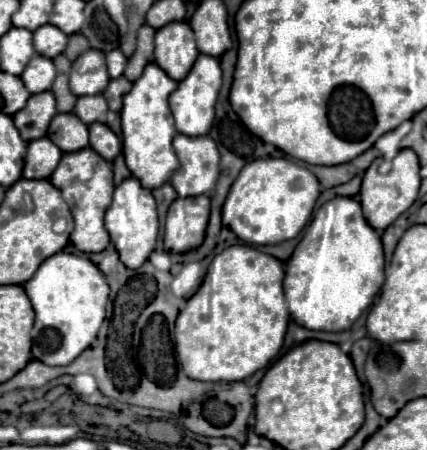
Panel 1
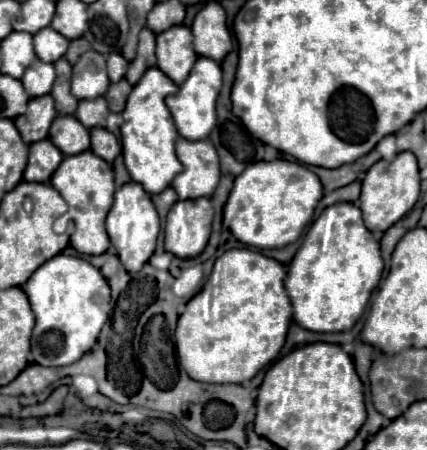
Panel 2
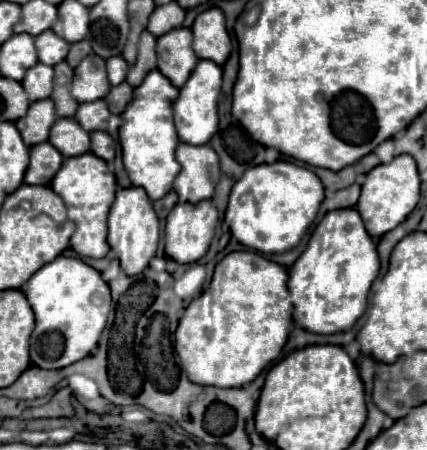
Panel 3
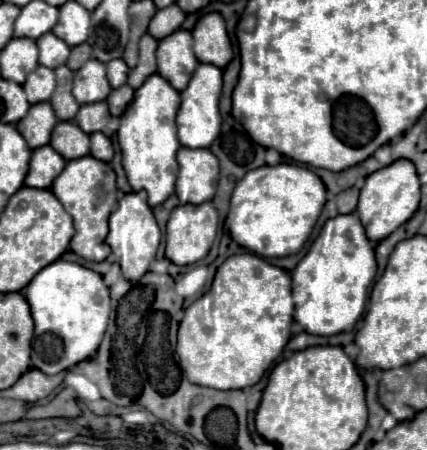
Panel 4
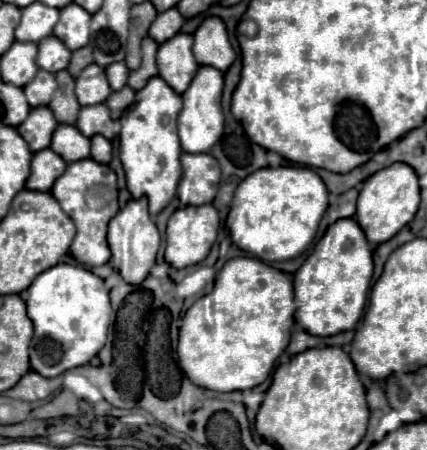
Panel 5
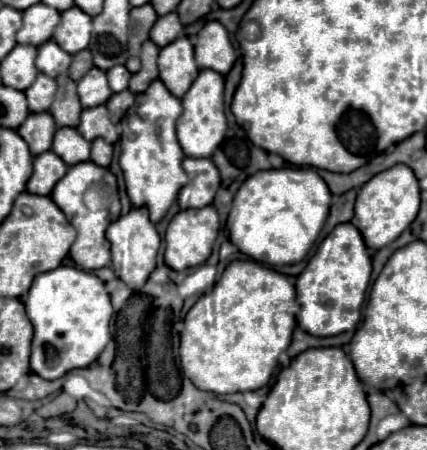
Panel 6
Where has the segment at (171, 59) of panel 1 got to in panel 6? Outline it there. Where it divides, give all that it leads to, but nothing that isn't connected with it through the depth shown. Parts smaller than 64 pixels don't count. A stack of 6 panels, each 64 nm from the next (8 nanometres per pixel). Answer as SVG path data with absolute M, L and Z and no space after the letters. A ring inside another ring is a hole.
M178 38L172 44L164 46L160 50L160 80L164 86L176 96L182 98L188 88L192 86L192 80L198 76L198 66L194 62L194 48L188 38Z

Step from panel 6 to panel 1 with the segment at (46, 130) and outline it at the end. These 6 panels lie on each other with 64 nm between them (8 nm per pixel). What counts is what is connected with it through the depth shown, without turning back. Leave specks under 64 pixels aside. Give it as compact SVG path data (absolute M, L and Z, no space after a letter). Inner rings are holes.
M40 92L40 96L30 96L24 110L16 112L14 124L20 132L20 136L26 142L38 140L46 136L48 124L56 114L56 100L52 92Z

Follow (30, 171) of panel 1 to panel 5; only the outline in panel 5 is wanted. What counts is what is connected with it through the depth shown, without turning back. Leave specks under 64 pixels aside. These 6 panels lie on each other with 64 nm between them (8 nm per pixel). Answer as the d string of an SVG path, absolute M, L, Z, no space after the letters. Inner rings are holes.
M50 148L36 152L32 158L32 174L26 180L26 188L36 192L50 192L56 178L64 174L64 168L66 162L60 160L60 156L56 156L56 152L52 152Z

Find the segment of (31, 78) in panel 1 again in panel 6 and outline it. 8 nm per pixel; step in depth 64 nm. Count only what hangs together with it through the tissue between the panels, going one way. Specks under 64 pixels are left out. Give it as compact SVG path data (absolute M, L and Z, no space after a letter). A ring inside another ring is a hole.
M38 74L34 84L28 90L24 90L24 94L28 98L30 112L46 112L56 94L56 80L52 80L50 76Z

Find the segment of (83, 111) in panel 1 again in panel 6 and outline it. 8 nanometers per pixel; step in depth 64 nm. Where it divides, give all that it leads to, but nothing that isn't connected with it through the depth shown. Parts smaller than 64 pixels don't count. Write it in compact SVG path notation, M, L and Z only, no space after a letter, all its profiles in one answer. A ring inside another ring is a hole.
M106 106L86 108L86 110L82 112L78 132L80 132L88 142L92 142L92 140L96 140L96 138L104 138L106 142L114 144L114 142L118 140L116 126L110 122Z

